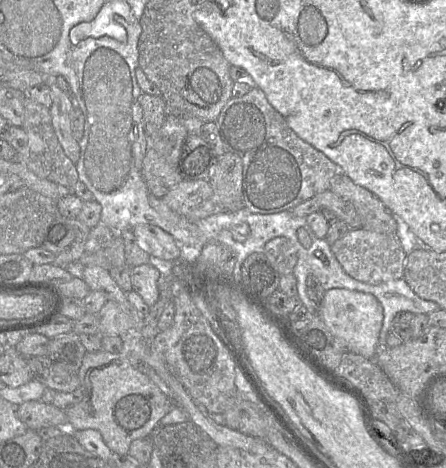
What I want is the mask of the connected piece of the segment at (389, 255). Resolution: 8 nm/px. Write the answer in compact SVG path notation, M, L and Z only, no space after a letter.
M361 228L350 229L345 236L331 245L331 250L343 270L358 281L380 284L403 278L407 254L397 233L378 233Z

